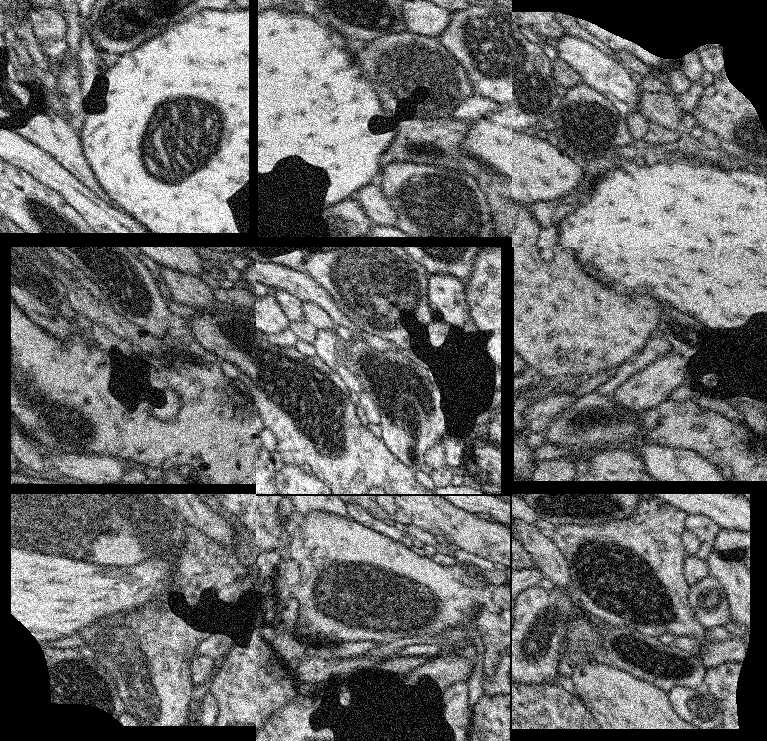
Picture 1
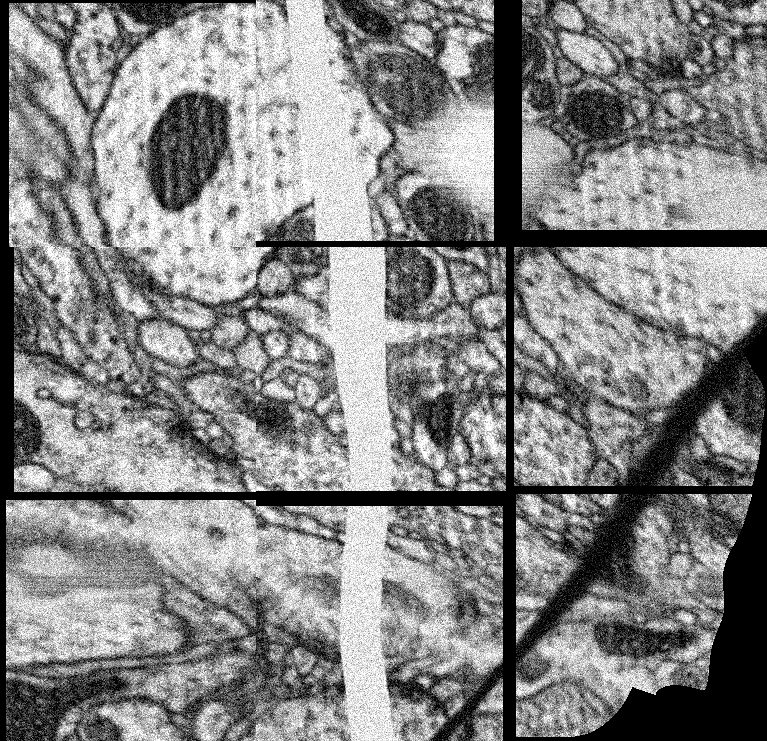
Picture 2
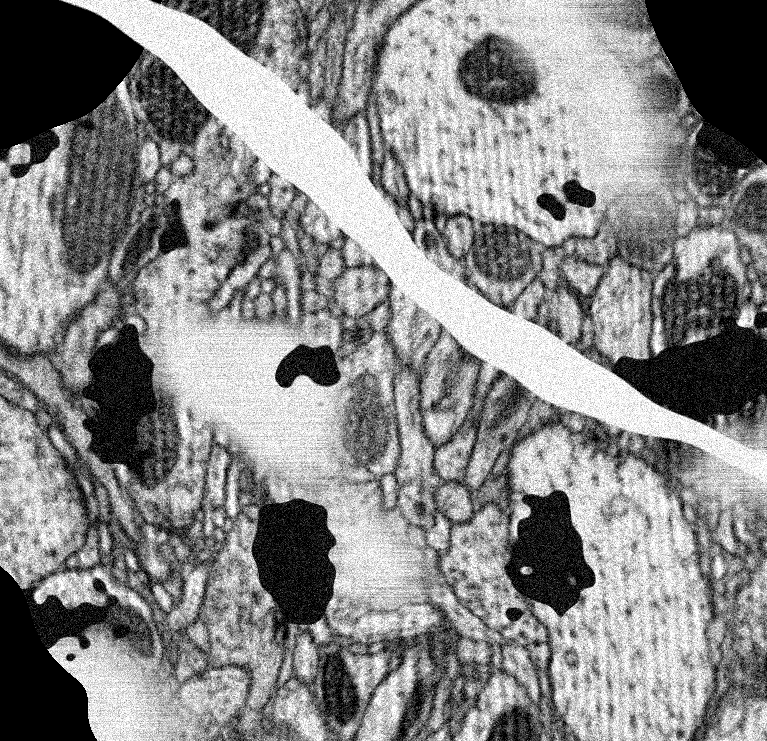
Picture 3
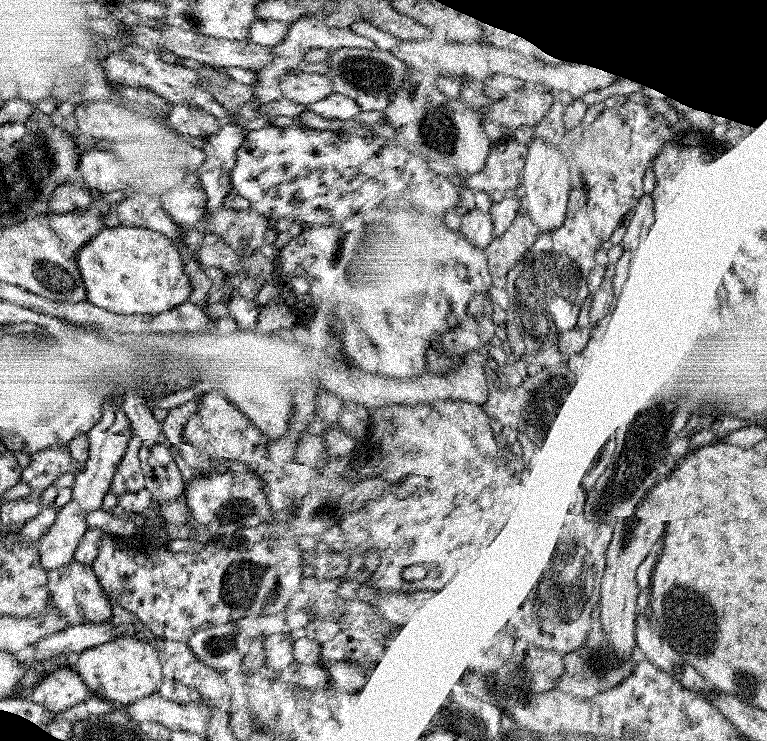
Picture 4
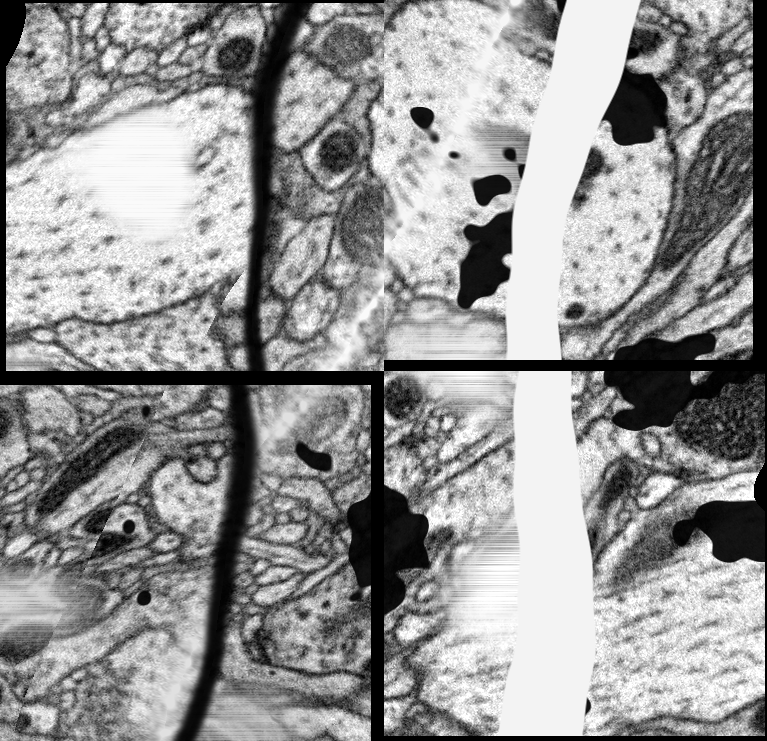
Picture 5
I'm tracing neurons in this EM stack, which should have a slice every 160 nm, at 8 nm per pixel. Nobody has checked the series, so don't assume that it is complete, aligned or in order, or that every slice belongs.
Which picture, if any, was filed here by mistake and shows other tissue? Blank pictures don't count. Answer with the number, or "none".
4

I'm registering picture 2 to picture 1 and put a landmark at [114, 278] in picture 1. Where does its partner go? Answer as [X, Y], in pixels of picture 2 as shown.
[87, 313]

